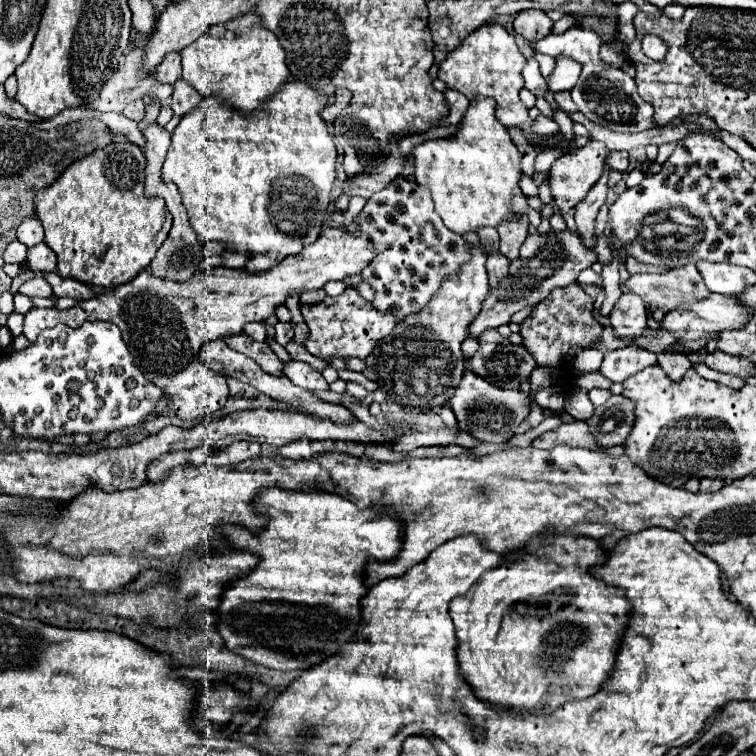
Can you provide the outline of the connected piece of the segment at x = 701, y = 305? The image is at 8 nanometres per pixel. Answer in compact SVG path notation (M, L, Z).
M708 294L704 300L684 306L684 308L676 308L672 310L664 320L662 326L668 332L676 334L676 340L698 340L706 334L712 332L722 332L722 330L732 330L732 328L744 328L748 318L752 318L752 310L742 308L732 296L720 296L720 294Z

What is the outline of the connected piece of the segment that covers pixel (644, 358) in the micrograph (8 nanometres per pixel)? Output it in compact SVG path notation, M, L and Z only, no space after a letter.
M626 346L614 352L604 352L604 362L598 372L610 382L624 382L628 376L634 376L636 372L644 370L646 366L652 366L654 362L654 352L636 346Z

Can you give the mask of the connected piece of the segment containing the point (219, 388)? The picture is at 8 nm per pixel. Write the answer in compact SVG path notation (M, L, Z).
M324 228L320 232L320 238L314 244L304 246L296 256L284 258L276 268L268 272L242 272L232 268L210 268L204 272L196 272L186 282L172 282L172 280L160 280L152 276L148 270L142 270L134 280L128 284L120 284L118 288L112 288L108 292L96 294L90 300L82 300L74 308L58 310L58 308L32 308L24 318L24 336L34 344L36 336L52 328L56 324L66 324L70 328L80 328L88 320L104 320L114 322L124 338L124 344L128 344L128 350L132 350L132 356L136 360L136 366L164 392L164 400L156 404L152 414L168 414L172 412L180 420L198 420L208 414L214 414L220 410L228 400L228 384L226 378L212 372L210 368L204 368L200 364L200 348L208 340L216 340L222 336L232 336L232 332L240 334L244 324L248 322L264 322L270 314L274 314L276 306L286 302L286 296L290 292L304 292L304 290L318 290L324 288L330 280L344 280L348 276L360 274L376 256L376 252L368 244L368 236L362 232L346 232L340 228Z

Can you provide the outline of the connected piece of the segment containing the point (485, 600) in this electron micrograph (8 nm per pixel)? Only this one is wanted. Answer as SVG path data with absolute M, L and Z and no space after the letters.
M546 532L544 540L528 544L524 552L504 556L506 562L500 568L484 572L468 594L456 596L450 602L450 616L458 638L456 654L460 674L478 700L488 702L494 710L552 714L568 700L594 696L610 680L632 604L624 600L620 588L600 584L600 580L588 576L588 568L604 560L604 552L600 542L588 536Z

